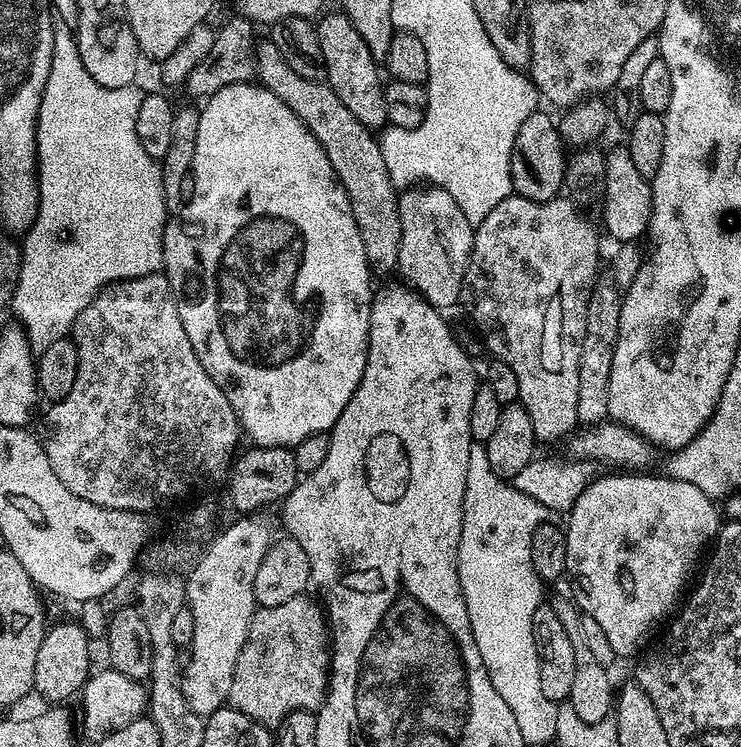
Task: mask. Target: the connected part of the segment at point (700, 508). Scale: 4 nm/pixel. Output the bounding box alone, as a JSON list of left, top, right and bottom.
[566,474,722,657]

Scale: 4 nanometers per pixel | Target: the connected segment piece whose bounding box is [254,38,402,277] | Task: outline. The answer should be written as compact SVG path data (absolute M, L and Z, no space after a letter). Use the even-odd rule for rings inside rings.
M271 39L262 40L254 48L256 53L255 79L263 84L266 90L270 90L274 98L282 98L282 102L286 102L286 106L290 106L290 110L294 110L298 119L308 127L310 134L318 138L322 150L326 150L326 158L330 158L330 166L338 182L342 182L342 190L346 190L346 198L350 198L350 210L354 210L354 222L358 222L358 234L362 234L362 250L366 250L369 269L377 277L384 276L387 272L395 273L398 268L398 250L402 242L400 202L398 190L390 178L390 170L386 170L386 158L382 158L379 139L374 135L373 129L362 126L362 122L358 122L358 118L354 118L354 114L350 114L350 110L342 106L338 94L334 94L330 85L324 80L302 78L302 74L298 74L298 70L294 70L294 66L290 66L290 62L282 58L282 50L278 50L278 46L273 44Z

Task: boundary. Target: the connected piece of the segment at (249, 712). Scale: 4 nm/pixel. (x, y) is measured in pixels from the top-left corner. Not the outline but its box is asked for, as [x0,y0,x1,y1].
[228,595,330,730]

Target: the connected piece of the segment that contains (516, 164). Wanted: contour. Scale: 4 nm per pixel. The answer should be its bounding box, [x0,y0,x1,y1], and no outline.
[510,110,566,202]

